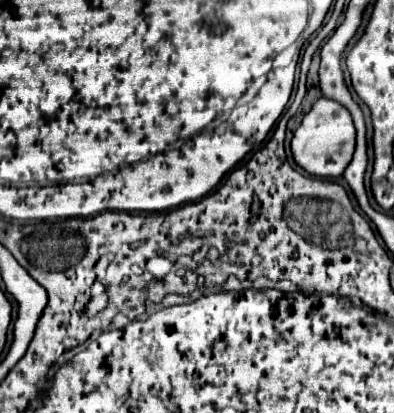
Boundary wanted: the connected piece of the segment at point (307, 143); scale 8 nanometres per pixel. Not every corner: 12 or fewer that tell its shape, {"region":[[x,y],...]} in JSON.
{"region":[[320,97],[294,131],[292,157],[334,179],[352,159],[348,109]]}

